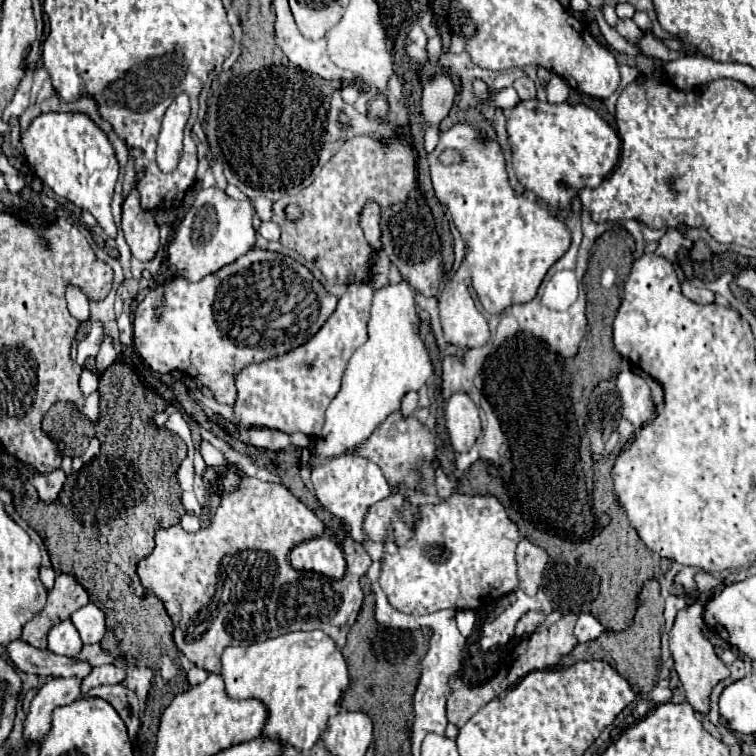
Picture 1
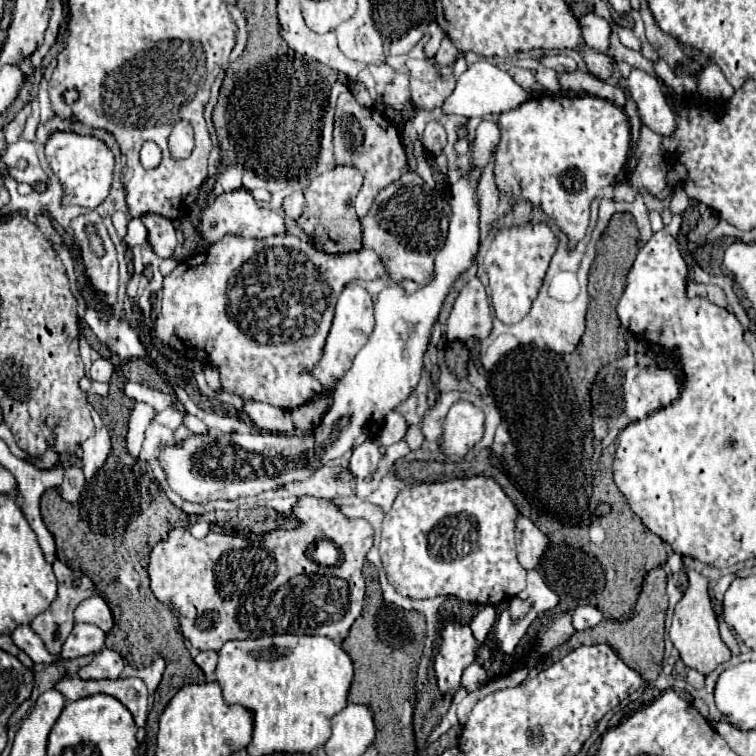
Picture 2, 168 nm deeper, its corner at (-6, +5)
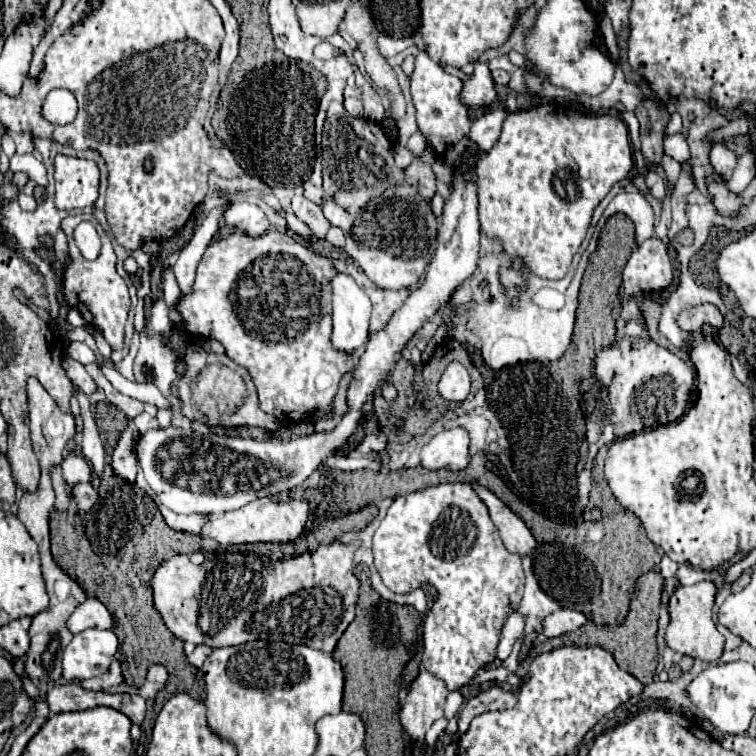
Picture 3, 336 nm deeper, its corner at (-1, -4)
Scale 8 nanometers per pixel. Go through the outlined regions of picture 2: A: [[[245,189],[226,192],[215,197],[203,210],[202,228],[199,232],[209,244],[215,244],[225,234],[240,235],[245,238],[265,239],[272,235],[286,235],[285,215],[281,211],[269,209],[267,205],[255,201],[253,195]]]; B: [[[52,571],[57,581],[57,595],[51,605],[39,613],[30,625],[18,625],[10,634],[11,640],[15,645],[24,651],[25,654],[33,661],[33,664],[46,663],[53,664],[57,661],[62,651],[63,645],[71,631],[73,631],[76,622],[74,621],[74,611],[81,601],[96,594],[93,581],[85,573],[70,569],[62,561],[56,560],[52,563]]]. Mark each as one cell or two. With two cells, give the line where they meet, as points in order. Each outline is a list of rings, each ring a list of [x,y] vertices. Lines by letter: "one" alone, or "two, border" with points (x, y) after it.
A: one
B: two, border (30, 625), (30, 628), (42, 640), (43, 645), (53, 655), (58, 657)

